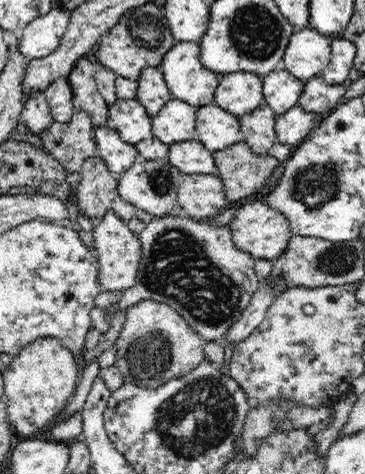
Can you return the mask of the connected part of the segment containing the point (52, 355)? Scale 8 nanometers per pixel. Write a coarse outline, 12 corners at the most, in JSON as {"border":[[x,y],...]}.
{"border":[[53,336],[26,344],[1,372],[7,417],[34,439],[79,383]]}

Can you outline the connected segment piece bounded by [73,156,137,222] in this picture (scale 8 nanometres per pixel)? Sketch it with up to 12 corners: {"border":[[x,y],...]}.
{"border":[[102,158],[84,161],[73,198],[97,221],[110,210],[126,222],[137,208],[118,194]]}

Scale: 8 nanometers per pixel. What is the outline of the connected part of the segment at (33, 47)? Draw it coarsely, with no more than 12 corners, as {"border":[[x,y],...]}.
{"border":[[55,6],[18,34],[28,59],[53,53],[71,11]]}

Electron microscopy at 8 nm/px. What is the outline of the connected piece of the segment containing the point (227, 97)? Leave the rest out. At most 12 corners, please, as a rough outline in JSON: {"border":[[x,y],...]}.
{"border":[[220,77],[214,103],[240,118],[265,103],[261,77]]}

